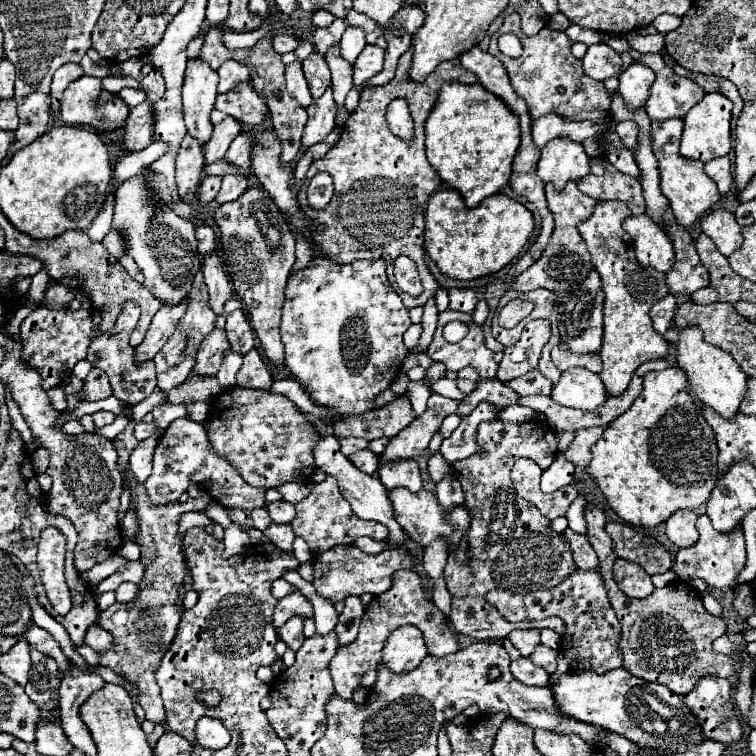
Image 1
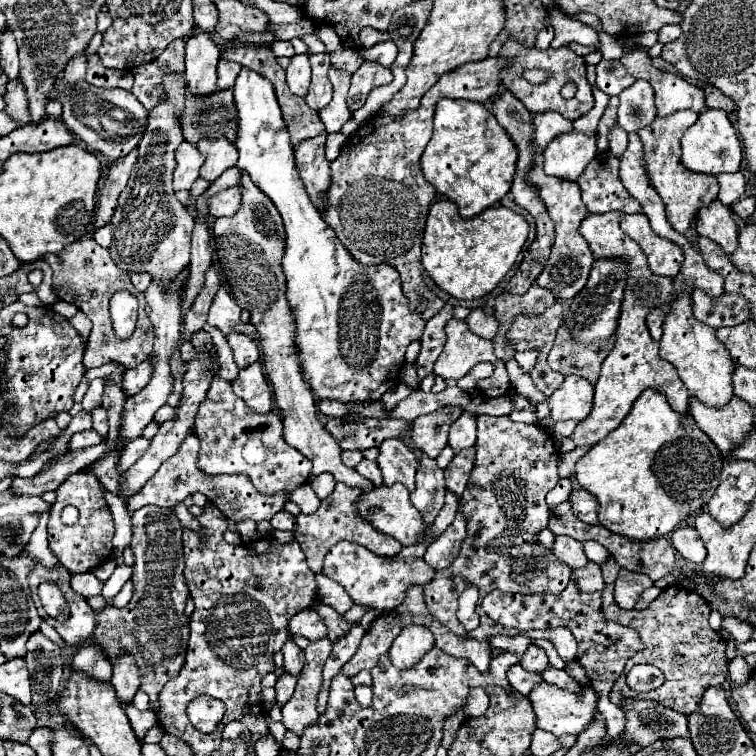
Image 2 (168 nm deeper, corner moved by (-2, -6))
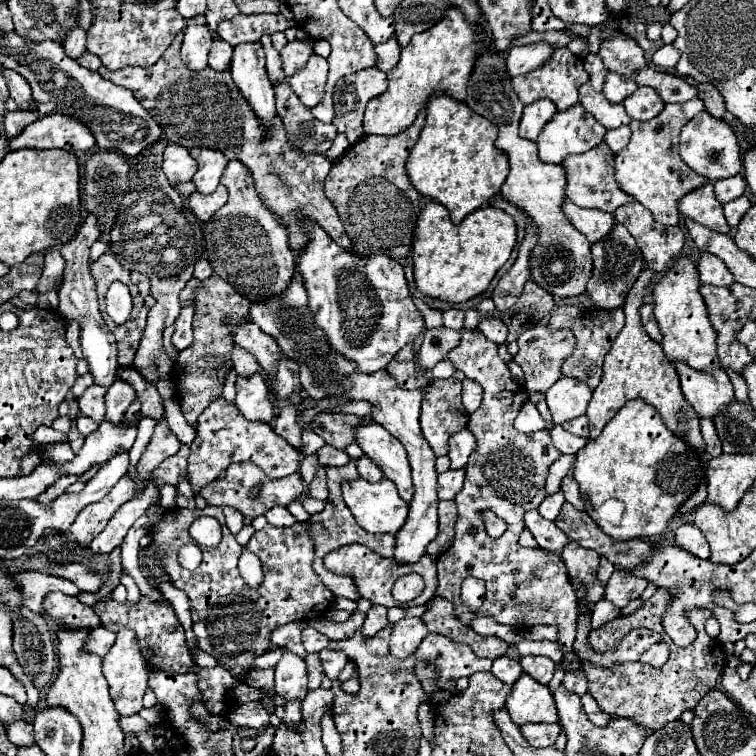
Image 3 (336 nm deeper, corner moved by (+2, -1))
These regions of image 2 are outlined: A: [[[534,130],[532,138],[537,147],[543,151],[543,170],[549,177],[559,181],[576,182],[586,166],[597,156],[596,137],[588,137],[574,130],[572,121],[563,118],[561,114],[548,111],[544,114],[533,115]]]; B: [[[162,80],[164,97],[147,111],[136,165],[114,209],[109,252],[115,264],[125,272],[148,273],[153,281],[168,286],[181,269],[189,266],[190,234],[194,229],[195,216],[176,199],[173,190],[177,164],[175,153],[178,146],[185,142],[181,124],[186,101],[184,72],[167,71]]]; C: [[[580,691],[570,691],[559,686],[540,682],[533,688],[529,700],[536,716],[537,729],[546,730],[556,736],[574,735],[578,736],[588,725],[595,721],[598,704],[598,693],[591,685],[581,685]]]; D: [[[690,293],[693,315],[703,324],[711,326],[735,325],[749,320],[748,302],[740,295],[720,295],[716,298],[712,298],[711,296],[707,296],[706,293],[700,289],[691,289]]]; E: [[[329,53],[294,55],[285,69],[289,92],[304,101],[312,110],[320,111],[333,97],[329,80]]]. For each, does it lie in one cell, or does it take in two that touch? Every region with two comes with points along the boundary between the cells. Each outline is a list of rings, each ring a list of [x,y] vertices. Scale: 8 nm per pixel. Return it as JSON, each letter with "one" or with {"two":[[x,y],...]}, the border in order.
{"A":{"two":[[573,130],[561,133],[542,150]]},"B":"one","C":"one","D":"one","E":{"two":[[309,55],[310,82],[307,94],[303,97]]}}

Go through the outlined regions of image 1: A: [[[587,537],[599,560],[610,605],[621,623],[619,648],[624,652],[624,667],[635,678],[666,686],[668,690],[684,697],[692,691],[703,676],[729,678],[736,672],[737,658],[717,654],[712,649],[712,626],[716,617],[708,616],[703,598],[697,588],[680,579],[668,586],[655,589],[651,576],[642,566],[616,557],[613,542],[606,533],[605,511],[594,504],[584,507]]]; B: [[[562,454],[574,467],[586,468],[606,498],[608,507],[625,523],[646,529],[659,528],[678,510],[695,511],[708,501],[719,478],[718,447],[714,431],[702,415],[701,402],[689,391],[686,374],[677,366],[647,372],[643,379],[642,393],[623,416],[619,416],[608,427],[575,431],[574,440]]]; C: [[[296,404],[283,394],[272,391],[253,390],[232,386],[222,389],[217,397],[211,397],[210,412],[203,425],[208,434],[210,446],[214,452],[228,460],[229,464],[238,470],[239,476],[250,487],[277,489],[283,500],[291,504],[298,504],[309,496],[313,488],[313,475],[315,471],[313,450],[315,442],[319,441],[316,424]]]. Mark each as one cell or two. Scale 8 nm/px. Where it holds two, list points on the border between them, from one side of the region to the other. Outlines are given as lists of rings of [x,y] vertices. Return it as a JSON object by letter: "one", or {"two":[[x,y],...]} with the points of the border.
{"A":{"two":[[617,558],[612,565],[612,576],[626,595],[644,598],[654,588]]},"B":{"two":[[605,427],[600,437],[590,448],[591,457],[586,468]]},"C":{"two":[[312,483],[290,481],[282,483],[277,489]]}}

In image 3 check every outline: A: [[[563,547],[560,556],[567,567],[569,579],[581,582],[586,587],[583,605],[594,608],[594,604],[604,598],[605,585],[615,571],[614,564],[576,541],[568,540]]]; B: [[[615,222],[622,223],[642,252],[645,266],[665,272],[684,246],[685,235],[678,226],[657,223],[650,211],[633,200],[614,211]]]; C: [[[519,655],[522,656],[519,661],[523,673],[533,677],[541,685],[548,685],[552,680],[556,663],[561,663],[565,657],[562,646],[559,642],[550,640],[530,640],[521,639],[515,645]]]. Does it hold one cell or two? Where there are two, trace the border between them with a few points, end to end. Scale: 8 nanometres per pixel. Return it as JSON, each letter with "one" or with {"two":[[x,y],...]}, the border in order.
{"A":{"two":[[601,557],[596,578],[604,586]]},"B":"one","C":{"two":[[522,656],[527,654],[543,655],[555,663]]}}

